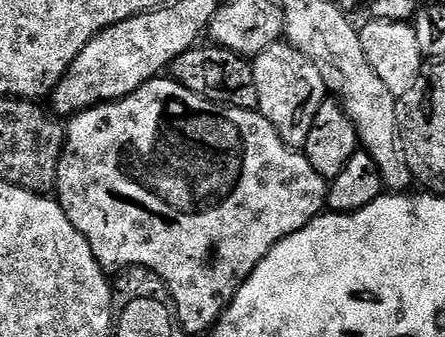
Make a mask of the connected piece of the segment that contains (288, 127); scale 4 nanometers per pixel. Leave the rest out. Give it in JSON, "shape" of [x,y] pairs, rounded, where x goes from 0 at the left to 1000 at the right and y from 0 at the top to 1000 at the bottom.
{"shape":[[[645,125],[609,131],[589,160],[564,181],[571,208],[571,255],[580,255],[580,303],[575,320],[625,386],[634,421],[667,445],[681,442],[688,409],[697,409],[697,374],[706,374],[706,350],[715,341],[715,315],[733,294],[733,264],[724,243],[724,220],[715,220],[715,196],[697,184],[670,148],[661,148]]]}

